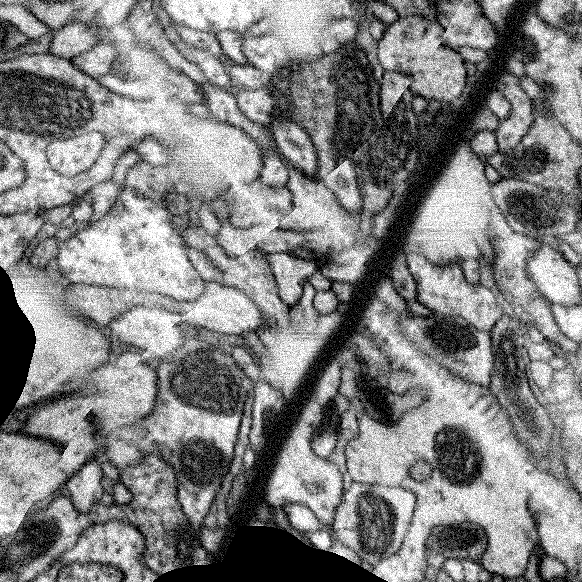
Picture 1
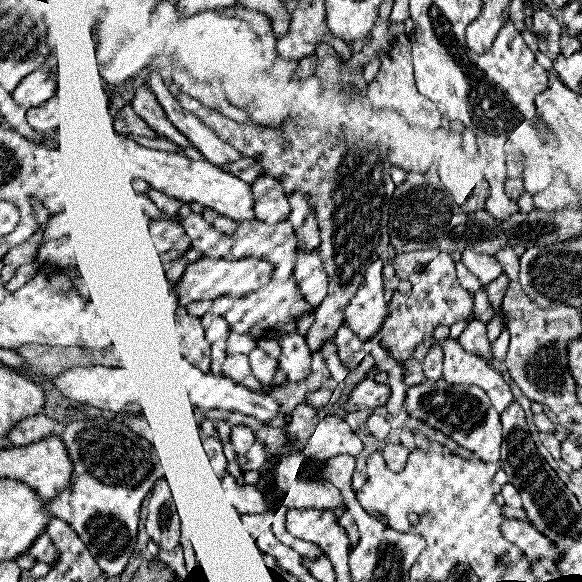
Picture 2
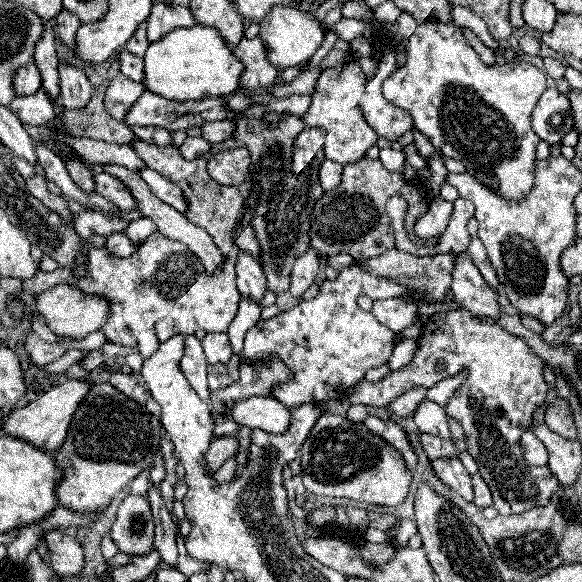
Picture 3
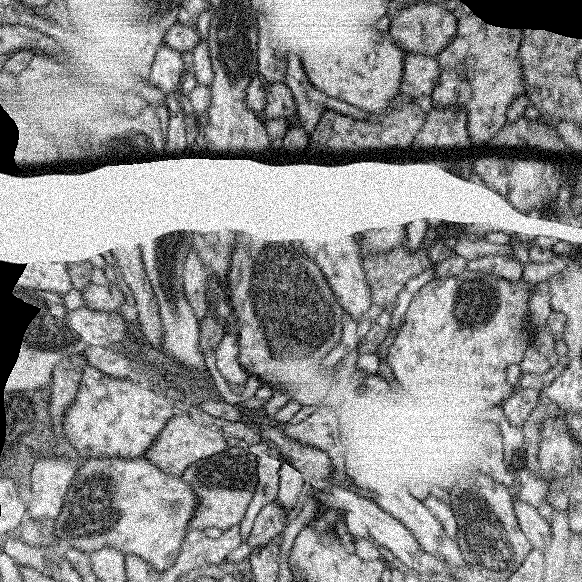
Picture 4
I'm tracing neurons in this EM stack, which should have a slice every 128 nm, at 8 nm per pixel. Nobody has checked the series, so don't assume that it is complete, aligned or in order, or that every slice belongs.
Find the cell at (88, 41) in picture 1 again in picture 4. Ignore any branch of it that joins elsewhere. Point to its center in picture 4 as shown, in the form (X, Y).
(180, 39)

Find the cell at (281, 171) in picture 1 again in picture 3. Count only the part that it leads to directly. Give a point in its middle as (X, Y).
(141, 230)

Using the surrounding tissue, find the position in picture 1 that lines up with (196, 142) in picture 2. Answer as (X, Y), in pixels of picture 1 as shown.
(189, 87)

